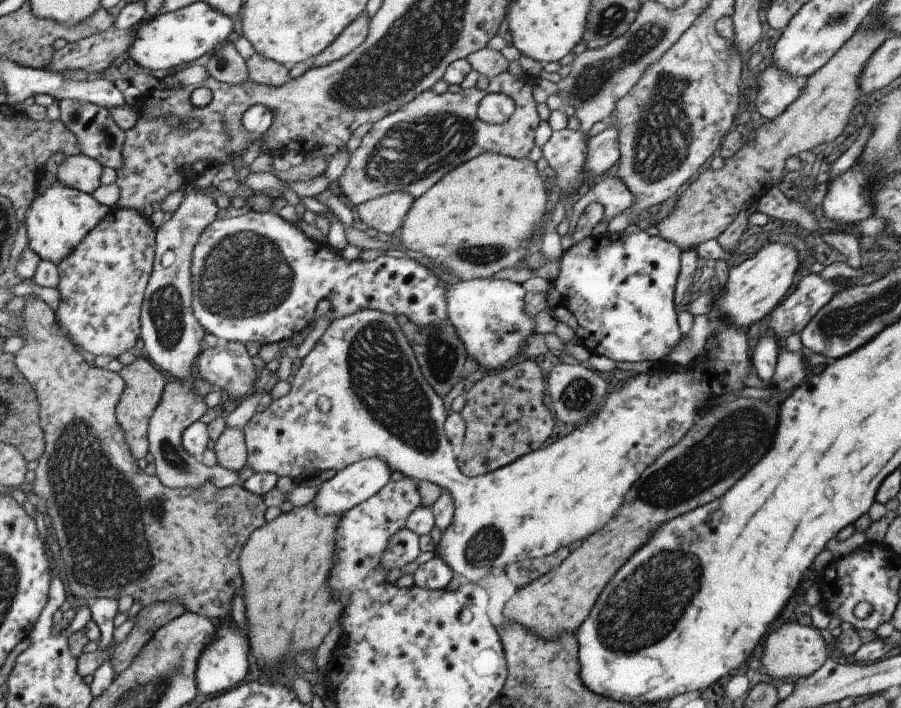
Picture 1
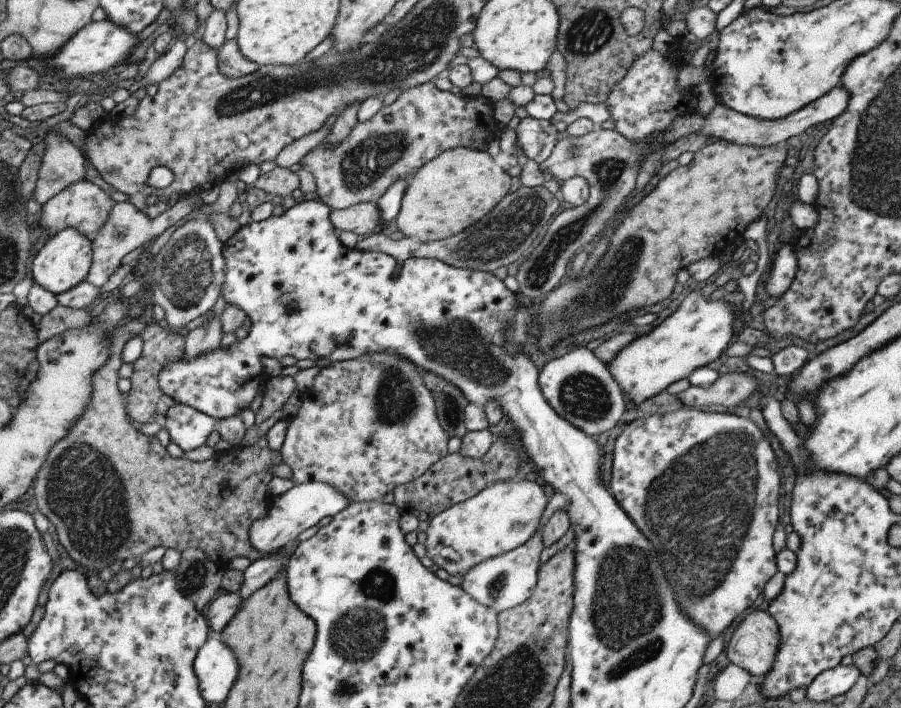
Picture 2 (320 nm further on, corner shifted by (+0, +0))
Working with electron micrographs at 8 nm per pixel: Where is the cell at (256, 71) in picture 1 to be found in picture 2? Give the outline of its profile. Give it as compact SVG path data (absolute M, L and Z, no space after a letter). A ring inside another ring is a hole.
M227 39L217 49L218 71L227 78L238 79L254 73L260 66L247 60L237 48L234 39Z

